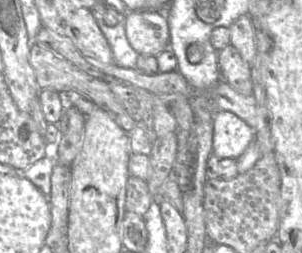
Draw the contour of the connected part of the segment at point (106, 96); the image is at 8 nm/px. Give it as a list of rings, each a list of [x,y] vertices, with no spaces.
[[[31,44],[29,62],[34,70],[36,82],[40,90],[49,89],[57,92],[77,91],[87,95],[97,107],[107,113],[126,132],[130,132],[136,126],[137,122],[129,116],[105,81],[89,76],[52,51],[36,44]]]

